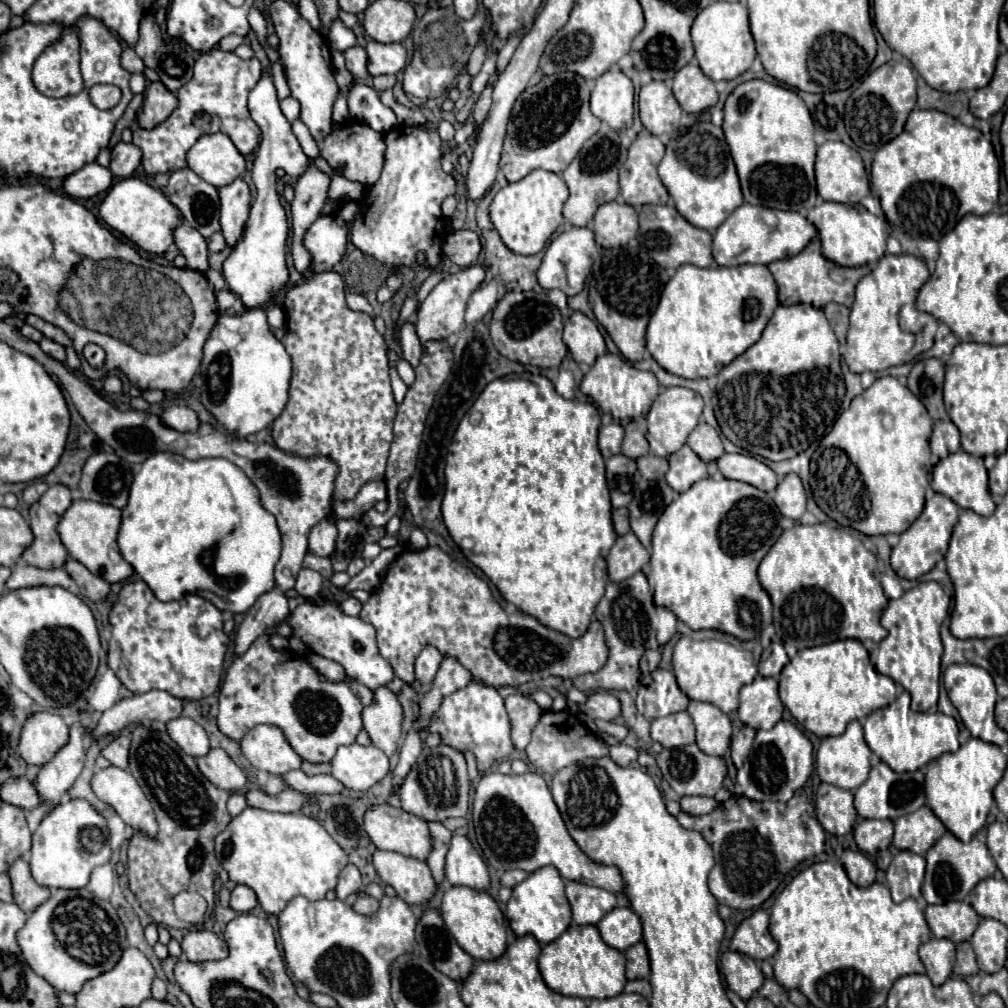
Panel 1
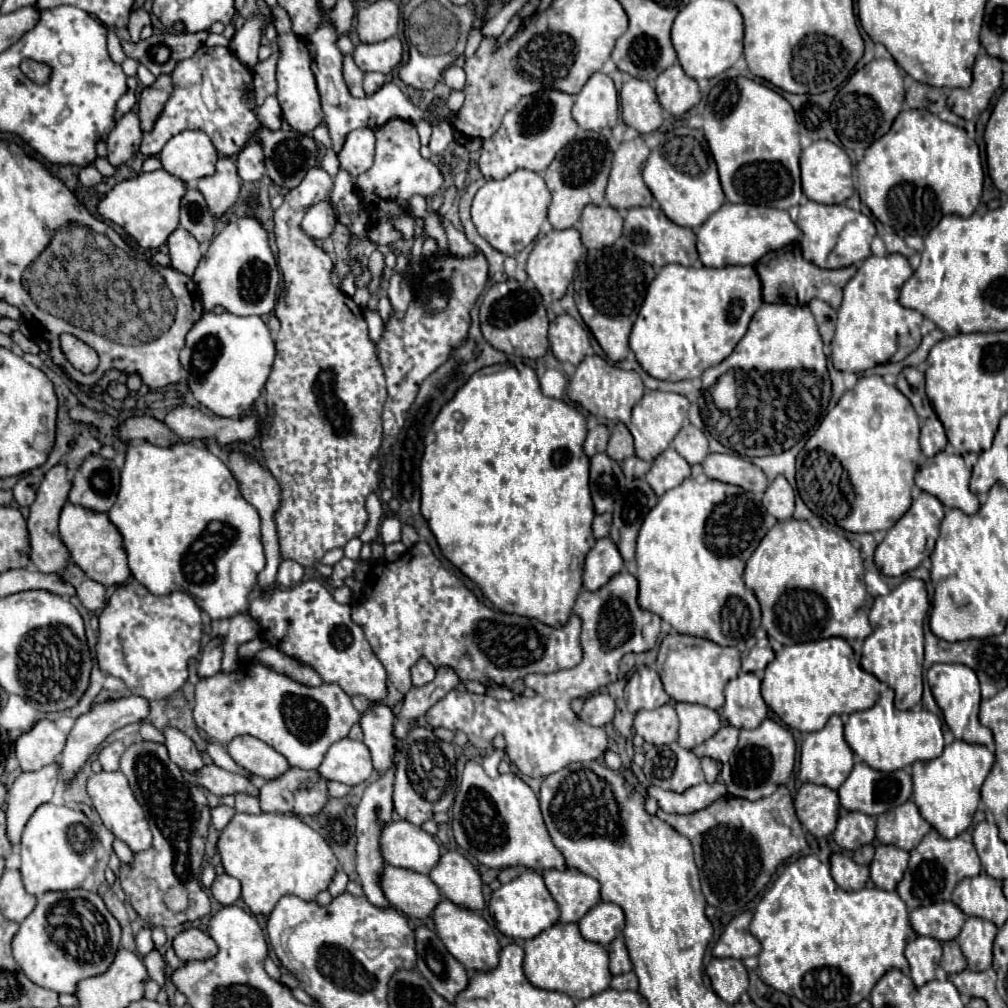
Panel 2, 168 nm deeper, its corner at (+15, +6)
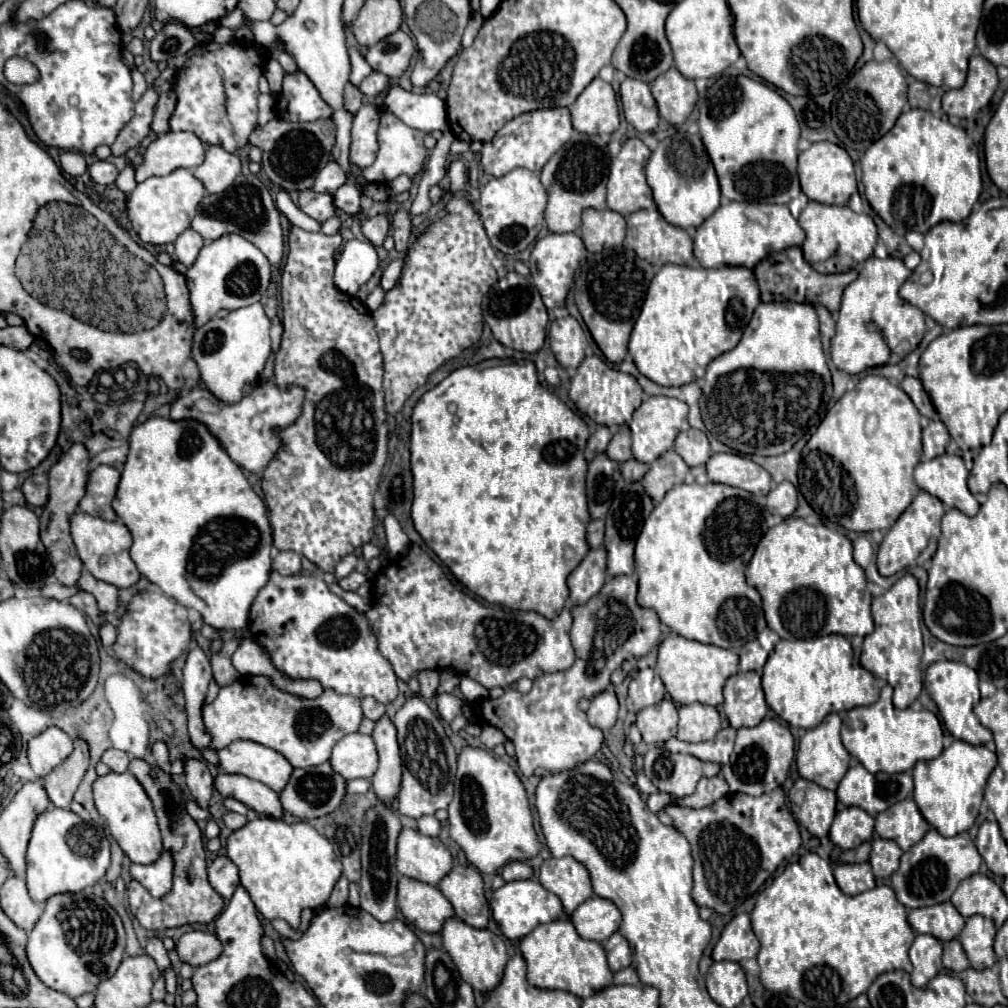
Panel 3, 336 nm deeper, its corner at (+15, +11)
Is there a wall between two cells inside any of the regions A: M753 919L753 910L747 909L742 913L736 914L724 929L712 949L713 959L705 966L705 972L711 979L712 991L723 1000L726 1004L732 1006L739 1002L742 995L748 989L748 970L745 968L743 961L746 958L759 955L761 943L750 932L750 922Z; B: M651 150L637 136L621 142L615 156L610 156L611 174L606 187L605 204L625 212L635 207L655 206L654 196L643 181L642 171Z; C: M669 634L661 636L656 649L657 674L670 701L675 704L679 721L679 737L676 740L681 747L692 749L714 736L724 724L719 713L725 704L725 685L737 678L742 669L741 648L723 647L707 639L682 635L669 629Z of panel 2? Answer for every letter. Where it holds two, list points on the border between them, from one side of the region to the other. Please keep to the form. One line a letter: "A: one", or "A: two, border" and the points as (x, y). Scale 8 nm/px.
A: two, border (713, 957), (733, 957), (742, 961)
B: one
C: two, border (675, 704), (678, 701), (700, 703), (718, 712)

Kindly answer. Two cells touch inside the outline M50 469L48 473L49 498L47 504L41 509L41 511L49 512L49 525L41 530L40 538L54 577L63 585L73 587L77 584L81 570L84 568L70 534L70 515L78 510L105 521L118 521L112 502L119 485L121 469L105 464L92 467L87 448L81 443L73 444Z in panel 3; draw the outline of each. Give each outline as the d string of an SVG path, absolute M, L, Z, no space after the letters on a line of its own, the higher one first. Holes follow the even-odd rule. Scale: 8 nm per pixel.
M77 443L61 455L59 461L50 468L51 470L48 473L49 498L41 511L49 512L49 525L46 529L41 530L40 538L52 566L54 577L67 587L75 586L77 580L79 580L81 570L84 570L70 534L69 519L70 515L76 513L79 501L85 496L86 483L91 467L91 458L87 448L85 448L85 445Z
M100 464L91 467L85 496L79 501L78 511L105 521L118 521L112 502L119 485L121 469Z

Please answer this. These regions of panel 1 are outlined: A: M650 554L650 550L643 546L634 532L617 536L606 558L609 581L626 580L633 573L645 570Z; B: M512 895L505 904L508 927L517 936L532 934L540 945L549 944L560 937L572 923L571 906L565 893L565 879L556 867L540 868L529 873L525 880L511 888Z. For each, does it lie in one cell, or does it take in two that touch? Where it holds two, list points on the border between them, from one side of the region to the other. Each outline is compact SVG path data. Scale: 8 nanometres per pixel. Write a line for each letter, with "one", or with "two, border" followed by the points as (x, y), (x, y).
A: one
B: one

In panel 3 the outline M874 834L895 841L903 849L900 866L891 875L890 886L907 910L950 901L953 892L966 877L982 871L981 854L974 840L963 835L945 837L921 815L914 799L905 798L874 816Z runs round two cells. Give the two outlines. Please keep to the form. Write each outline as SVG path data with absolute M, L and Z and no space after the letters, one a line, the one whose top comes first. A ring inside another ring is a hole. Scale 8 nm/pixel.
M905 798L874 816L874 834L895 841L903 852L910 849L929 831L929 822L921 815L914 799Z
M930 826L921 841L902 853L900 866L889 878L890 886L907 910L937 905L950 901L953 892L966 877L981 872L979 865L983 867L983 862L974 840L965 839L963 835L945 837Z

